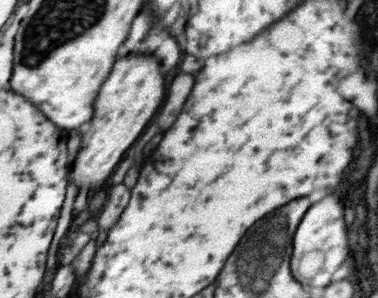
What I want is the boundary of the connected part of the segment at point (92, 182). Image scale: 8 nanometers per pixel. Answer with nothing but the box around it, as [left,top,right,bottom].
[70,56,164,192]

